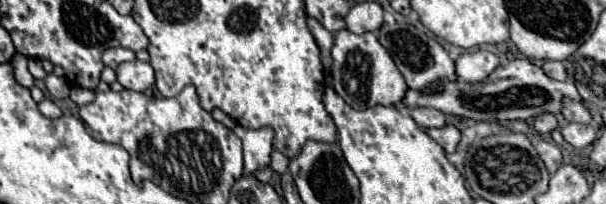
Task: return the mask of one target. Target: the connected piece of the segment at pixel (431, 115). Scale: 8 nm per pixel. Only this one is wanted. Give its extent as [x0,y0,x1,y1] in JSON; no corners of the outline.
[410,108,444,128]

